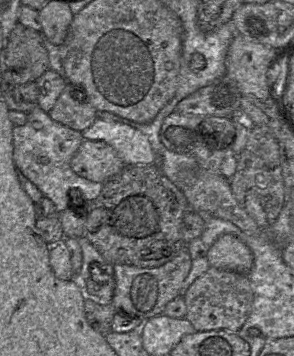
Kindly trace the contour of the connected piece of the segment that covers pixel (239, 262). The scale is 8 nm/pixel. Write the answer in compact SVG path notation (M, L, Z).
M231 234L219 237L208 248L205 258L211 267L240 274L247 274L253 265L249 247Z

